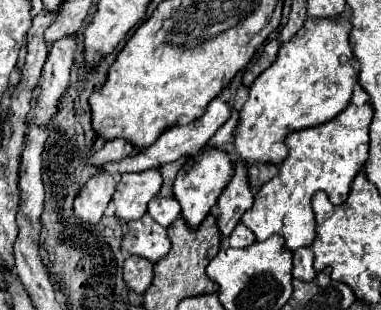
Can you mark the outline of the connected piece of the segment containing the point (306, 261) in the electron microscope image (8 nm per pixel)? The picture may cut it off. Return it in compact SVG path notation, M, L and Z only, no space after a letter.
M299 248L293 252L293 278L303 282L313 282L315 268L313 268L313 252L311 248Z

